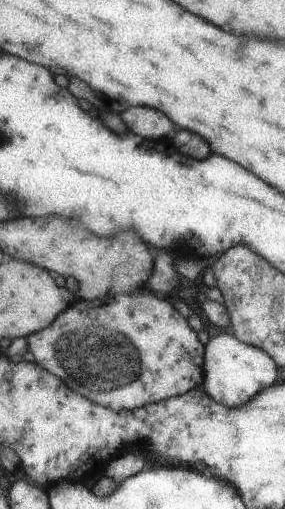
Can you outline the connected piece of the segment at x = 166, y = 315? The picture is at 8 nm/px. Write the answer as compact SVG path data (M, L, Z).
M138 290L135 293L124 293L115 295L97 296L92 300L75 299L71 302L46 328L40 329L30 336L25 336L27 340L27 349L33 355L35 363L43 369L47 369L49 373L55 373L55 377L63 377L63 381L67 381L67 389L75 389L75 393L89 399L97 405L107 407L107 409L115 409L118 411L131 411L131 409L139 409L147 403L155 403L161 399L169 399L175 395L183 395L185 391L191 389L201 389L203 376L205 375L205 366L203 365L203 345L199 343L197 335L191 331L191 327L187 325L185 317L181 315L179 319L179 311L167 300L158 299L152 292Z

